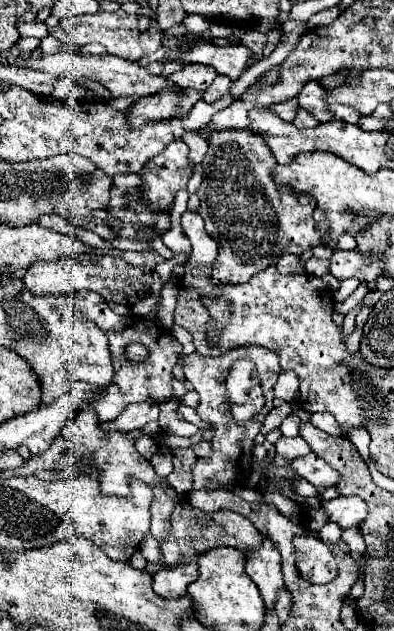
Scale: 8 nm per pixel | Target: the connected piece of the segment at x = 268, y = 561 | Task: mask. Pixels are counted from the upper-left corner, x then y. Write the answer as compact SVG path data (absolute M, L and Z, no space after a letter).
M267 540L267 544L263 544L263 548L255 552L255 556L247 556L245 572L257 584L267 612L273 612L277 596L285 588L285 584L281 574L281 556L271 540Z

